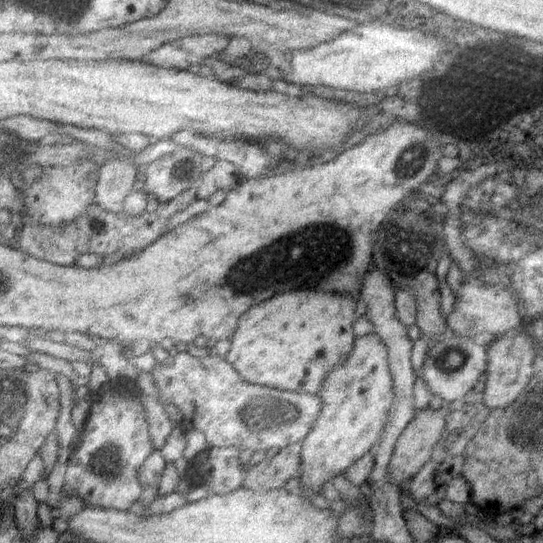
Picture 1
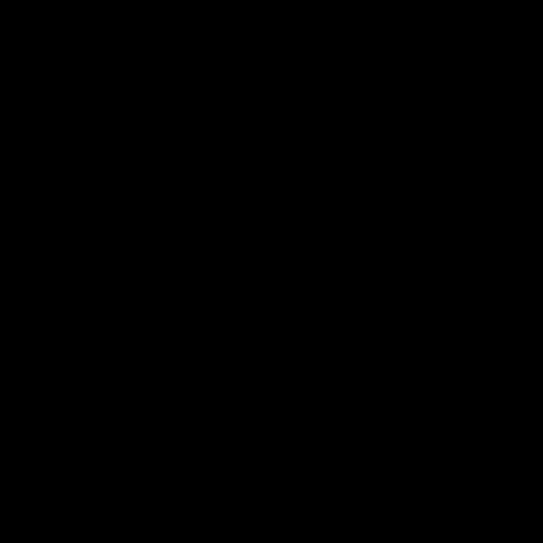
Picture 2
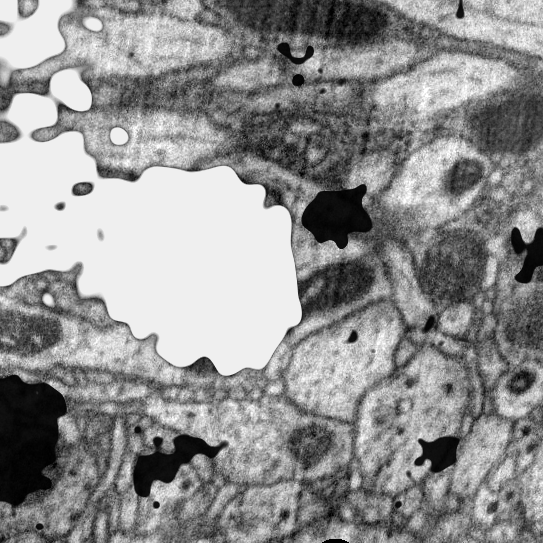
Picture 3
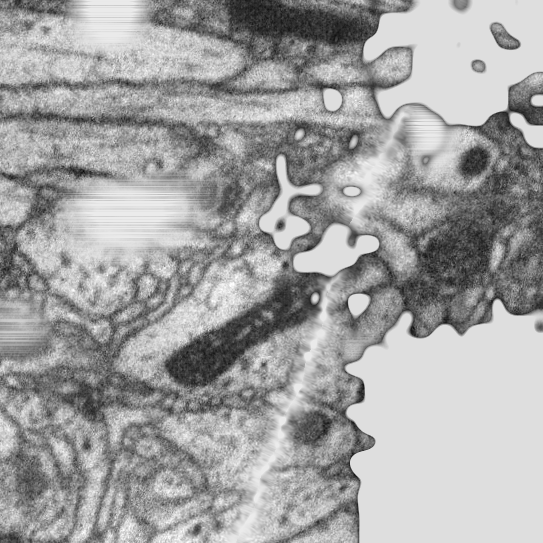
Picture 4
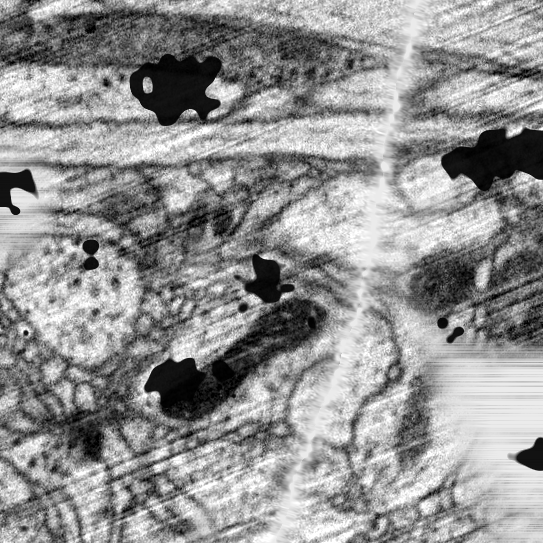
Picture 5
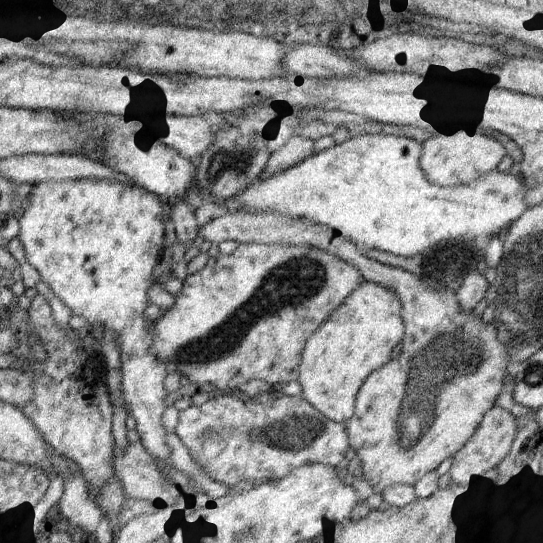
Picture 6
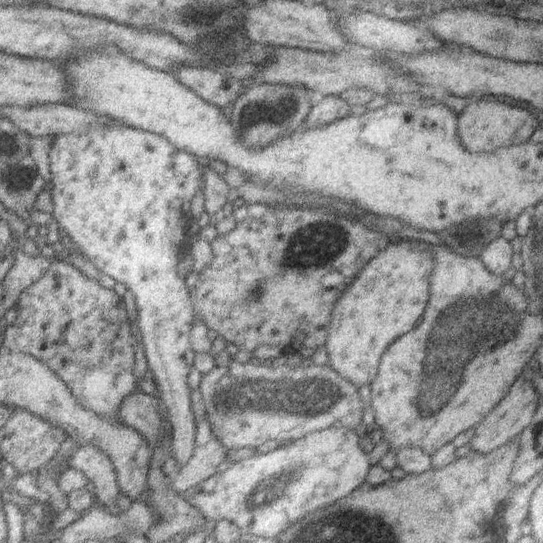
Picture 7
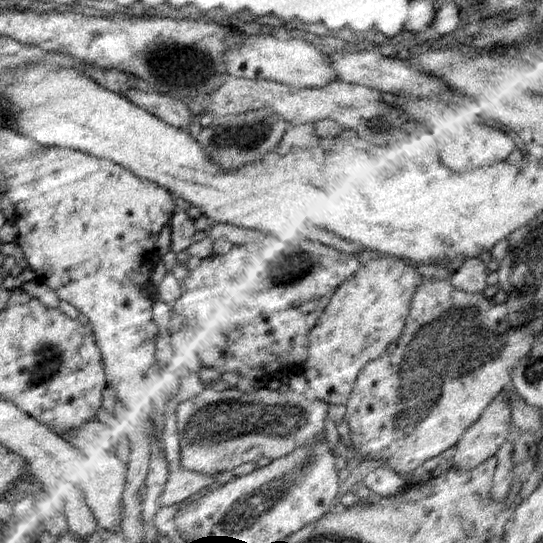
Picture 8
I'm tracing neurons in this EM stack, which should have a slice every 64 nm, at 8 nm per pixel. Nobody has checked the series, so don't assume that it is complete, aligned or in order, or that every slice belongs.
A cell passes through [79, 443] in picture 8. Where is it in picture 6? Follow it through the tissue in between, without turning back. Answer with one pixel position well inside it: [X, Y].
[138, 472]

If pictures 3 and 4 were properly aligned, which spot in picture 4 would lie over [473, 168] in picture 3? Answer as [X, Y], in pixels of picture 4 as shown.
[477, 159]

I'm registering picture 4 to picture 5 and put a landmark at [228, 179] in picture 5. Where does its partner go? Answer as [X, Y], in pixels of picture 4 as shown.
[243, 144]

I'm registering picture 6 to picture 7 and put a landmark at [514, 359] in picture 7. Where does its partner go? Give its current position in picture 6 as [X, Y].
[493, 386]

